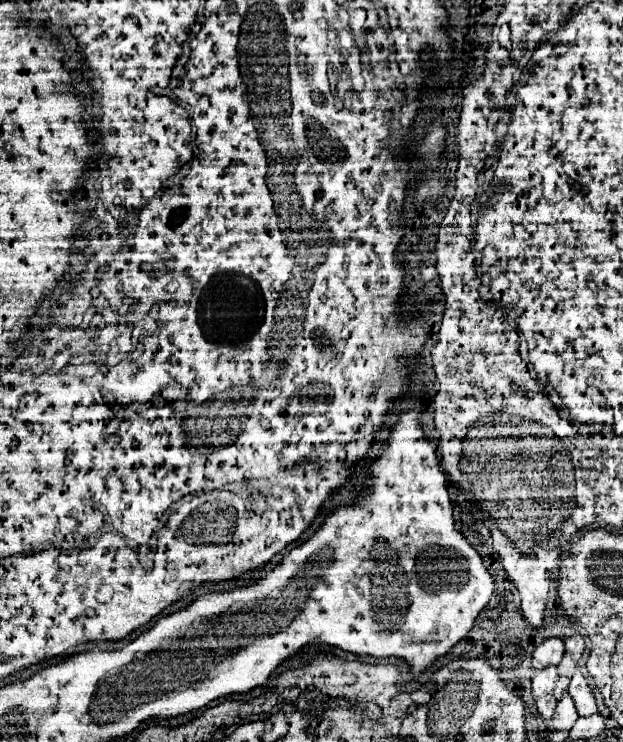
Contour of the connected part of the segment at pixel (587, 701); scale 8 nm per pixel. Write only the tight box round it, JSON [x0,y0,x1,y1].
[568,676,596,716]

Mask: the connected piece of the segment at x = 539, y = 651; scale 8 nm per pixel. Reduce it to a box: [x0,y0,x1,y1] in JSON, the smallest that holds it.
[532,638,564,668]

